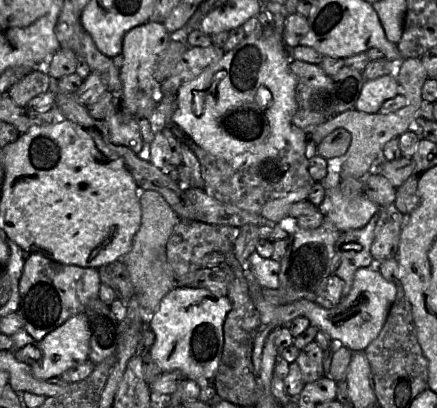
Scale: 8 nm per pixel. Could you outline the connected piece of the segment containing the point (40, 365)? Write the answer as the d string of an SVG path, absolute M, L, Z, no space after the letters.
M84 312L70 317L62 325L37 342L40 358L30 364L38 379L60 377L65 371L89 360L89 329Z

